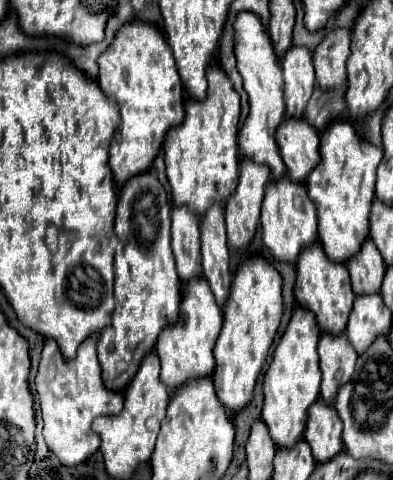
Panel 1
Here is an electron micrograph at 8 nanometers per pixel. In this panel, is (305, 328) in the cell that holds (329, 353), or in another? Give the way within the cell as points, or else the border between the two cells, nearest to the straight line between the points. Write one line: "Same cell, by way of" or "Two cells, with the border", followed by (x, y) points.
Two cells, with the border (321, 399), (322, 371), (320, 368), (319, 356), (317, 353), (317, 345), (320, 336), (323, 333)

